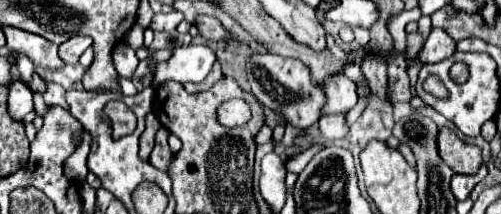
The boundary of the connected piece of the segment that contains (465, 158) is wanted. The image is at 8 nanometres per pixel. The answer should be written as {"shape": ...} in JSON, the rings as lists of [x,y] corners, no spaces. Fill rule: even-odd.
{"shape":[[[442,128],[438,134],[438,146],[444,162],[460,174],[476,174],[482,164],[478,146],[464,144],[450,128]]]}

